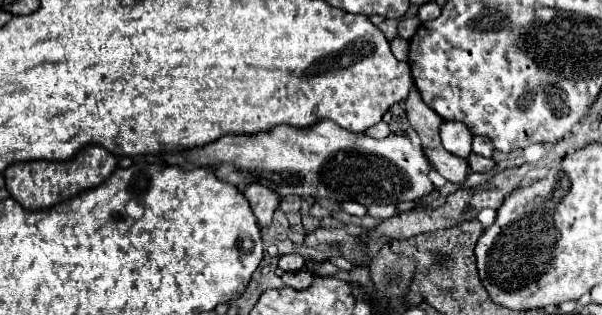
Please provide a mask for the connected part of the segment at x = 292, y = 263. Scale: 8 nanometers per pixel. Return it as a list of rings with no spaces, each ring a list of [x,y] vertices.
[[[291,253],[291,255],[281,255],[279,257],[279,267],[283,271],[299,271],[303,267],[303,257],[297,255],[297,253]]]

